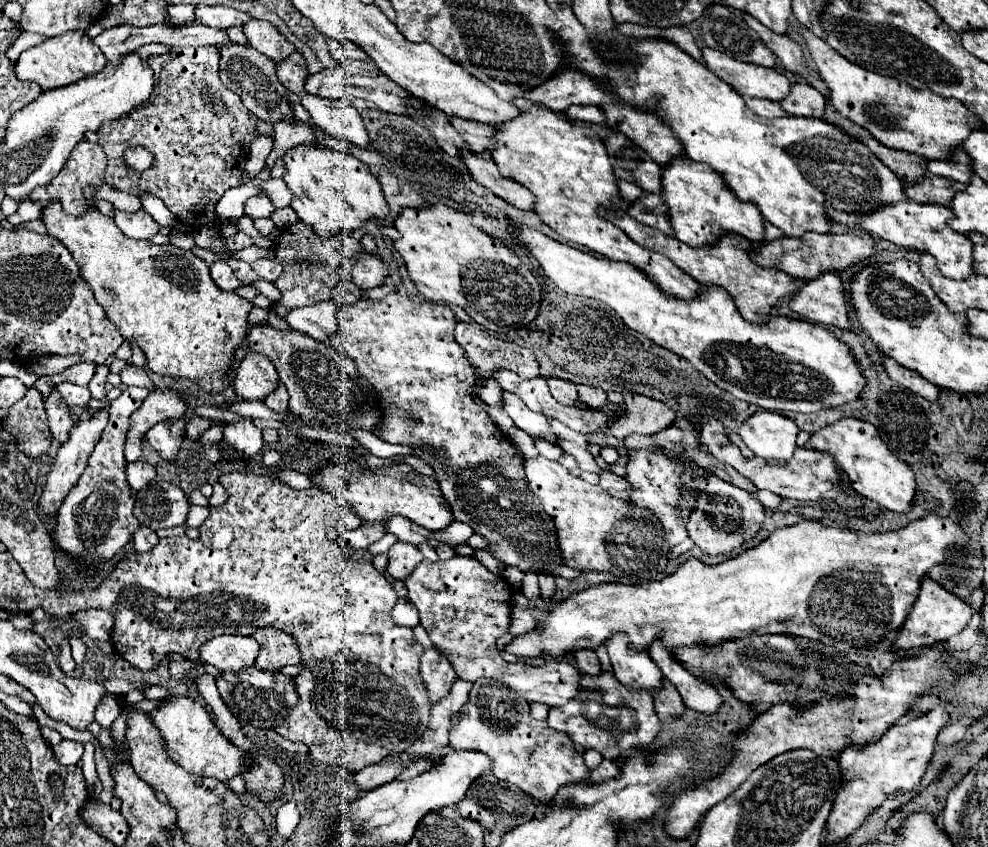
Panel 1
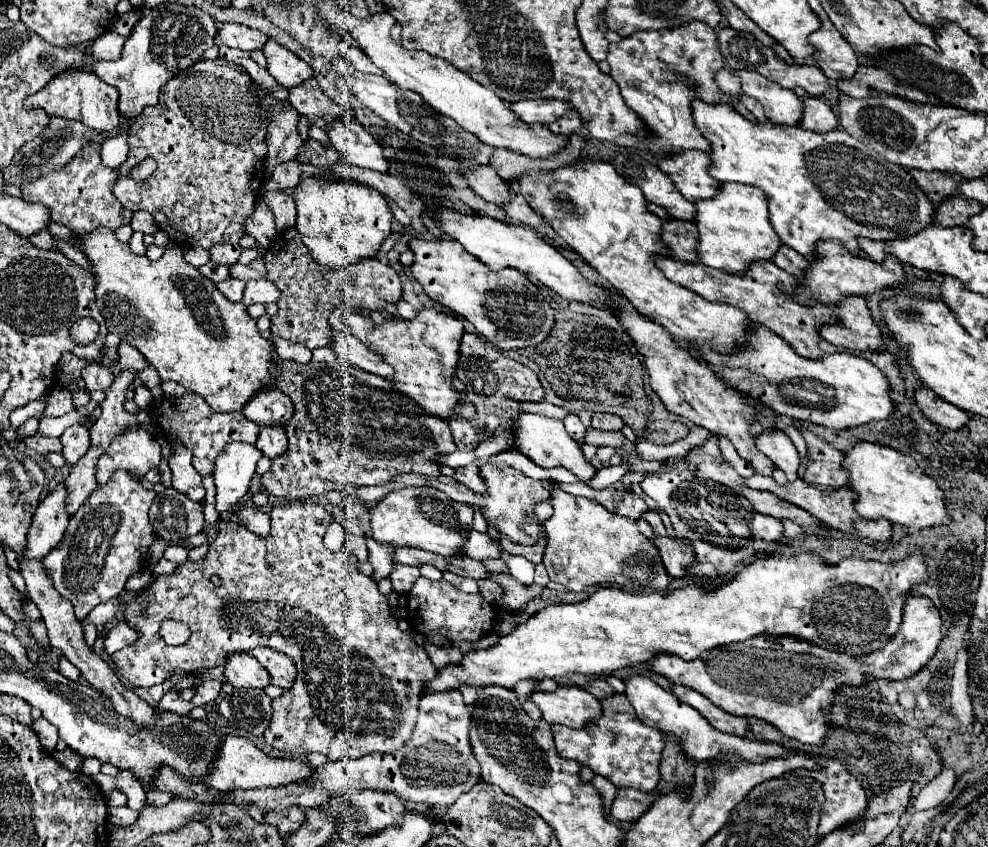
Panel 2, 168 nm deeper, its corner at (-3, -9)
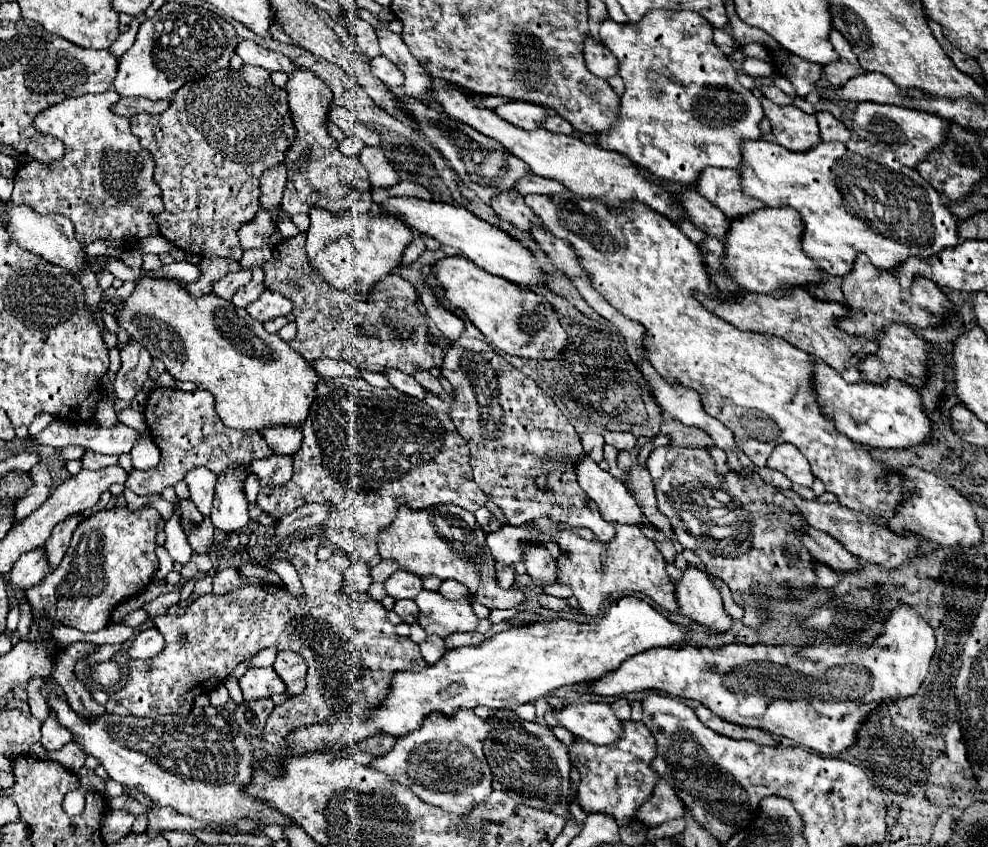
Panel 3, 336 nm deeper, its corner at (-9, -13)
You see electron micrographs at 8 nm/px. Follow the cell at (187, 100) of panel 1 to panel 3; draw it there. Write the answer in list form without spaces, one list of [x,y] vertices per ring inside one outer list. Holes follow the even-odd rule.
[[[244,65],[238,71],[220,69],[200,81],[180,87],[172,95],[172,105],[164,113],[138,113],[130,123],[140,145],[144,145],[156,161],[154,181],[162,189],[164,201],[164,211],[156,215],[160,233],[190,255],[240,261],[242,247],[236,233],[260,209],[260,177],[266,169],[284,161],[284,153],[296,137],[286,91],[272,85],[270,73],[260,67]]]

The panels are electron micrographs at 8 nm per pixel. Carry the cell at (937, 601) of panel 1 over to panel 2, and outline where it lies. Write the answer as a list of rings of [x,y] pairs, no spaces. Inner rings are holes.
[[[908,597],[902,613],[904,617],[898,633],[880,651],[860,657],[832,653],[798,637],[754,637],[744,643],[710,649],[694,661],[682,661],[682,657],[674,653],[658,653],[648,667],[670,683],[696,689],[730,715],[758,717],[790,739],[804,745],[822,745],[828,729],[826,709],[834,705],[832,697],[842,685],[860,687],[868,683],[870,677],[882,677],[882,673],[886,673],[886,679],[894,681],[910,679],[936,653],[942,639],[942,621],[934,603],[928,597]]]

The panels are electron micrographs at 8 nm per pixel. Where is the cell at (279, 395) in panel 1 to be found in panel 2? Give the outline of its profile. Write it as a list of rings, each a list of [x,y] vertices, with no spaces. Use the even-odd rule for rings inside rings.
[[[260,427],[260,451],[268,459],[276,459],[286,451],[286,433],[284,427]]]

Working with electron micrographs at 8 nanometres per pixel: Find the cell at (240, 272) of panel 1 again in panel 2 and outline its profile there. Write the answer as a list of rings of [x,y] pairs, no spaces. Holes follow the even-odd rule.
[[[256,279],[256,281],[246,281],[244,289],[244,305],[254,305],[254,303],[276,303],[280,299],[280,289],[268,281],[268,279]]]

